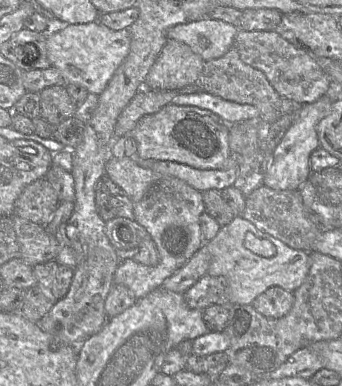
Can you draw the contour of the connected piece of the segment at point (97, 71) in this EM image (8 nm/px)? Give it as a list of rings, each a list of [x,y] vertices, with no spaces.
[[[91,22],[50,30],[46,48],[51,66],[60,71],[64,84],[79,85],[90,94],[99,95],[129,54],[130,42],[129,29],[114,31],[99,22]]]

